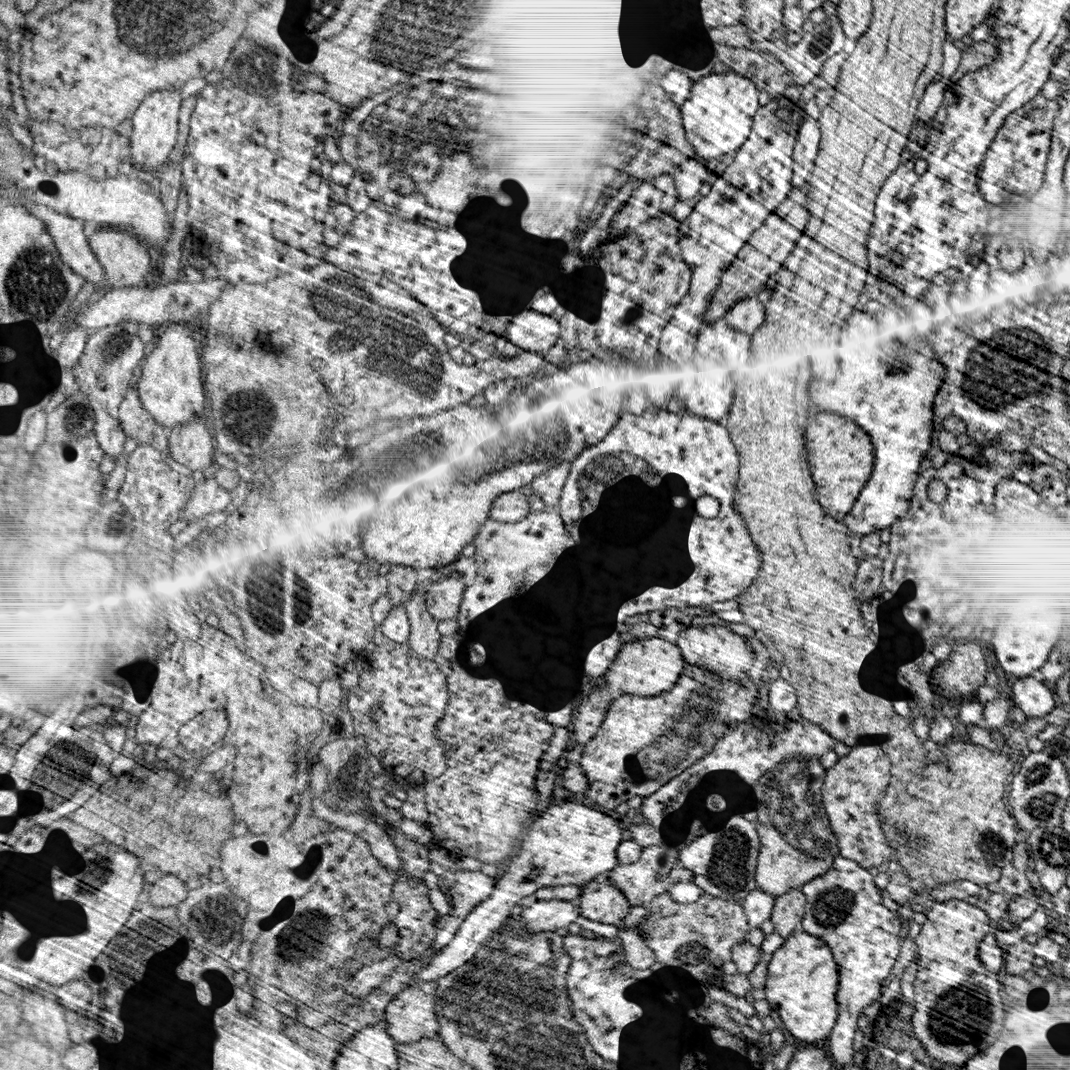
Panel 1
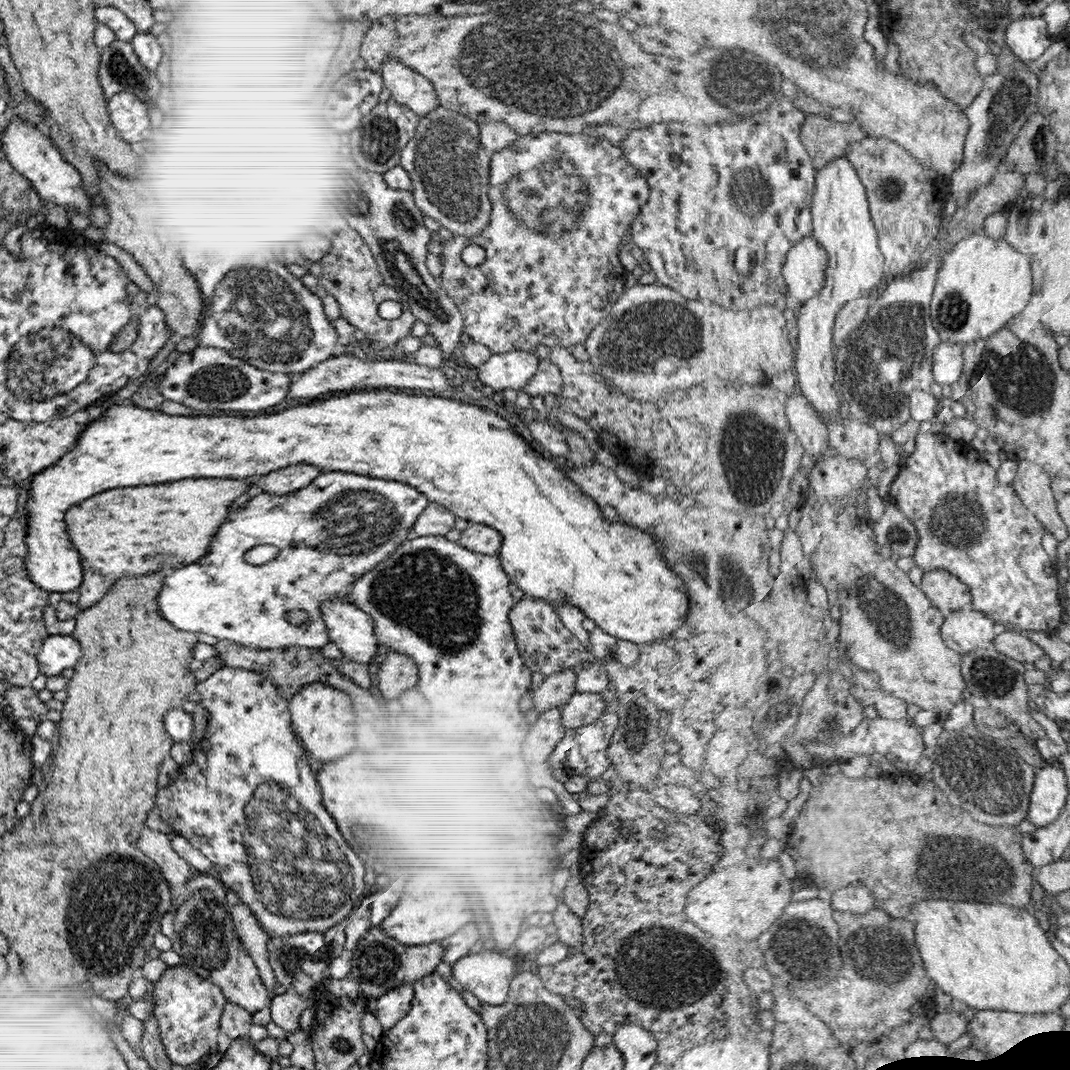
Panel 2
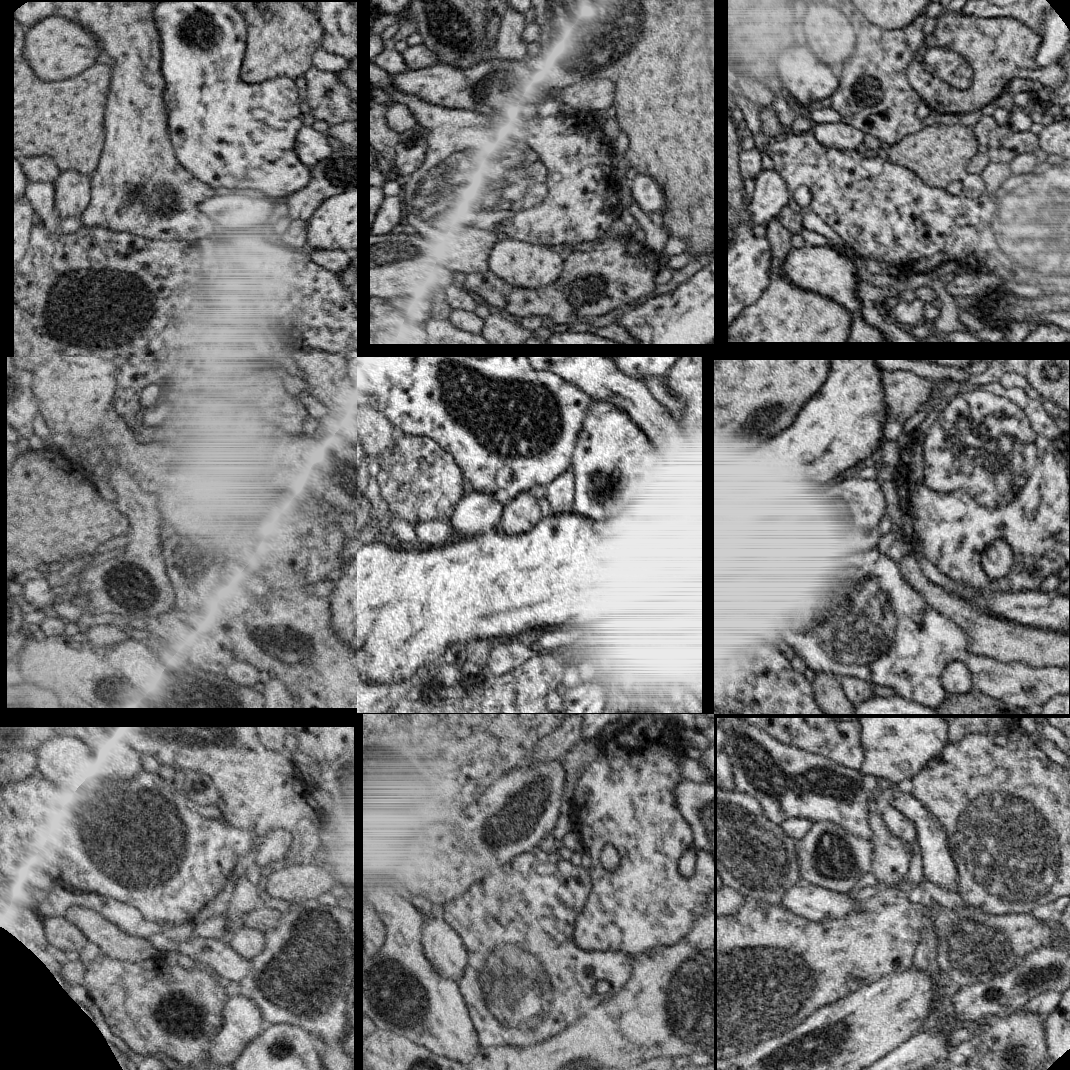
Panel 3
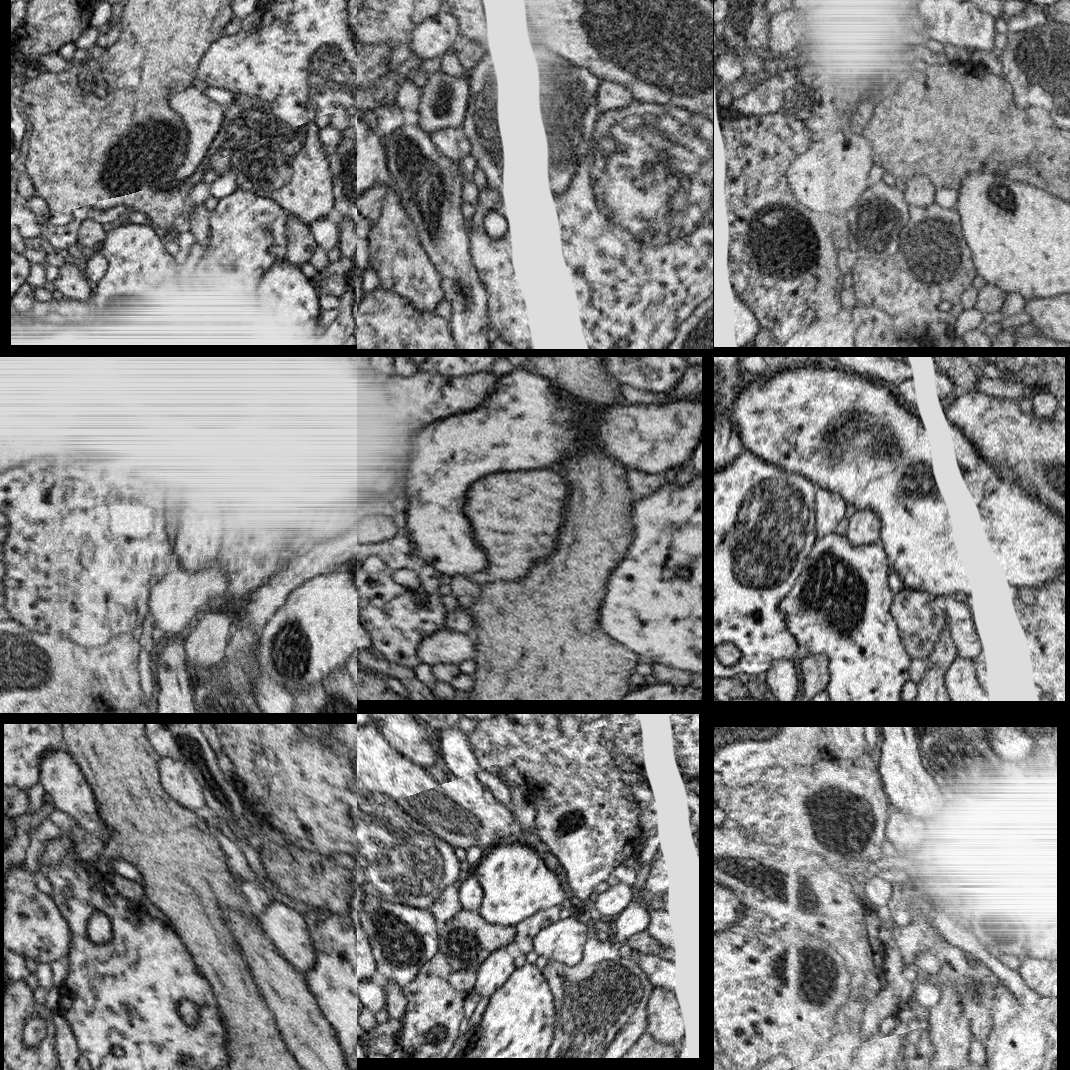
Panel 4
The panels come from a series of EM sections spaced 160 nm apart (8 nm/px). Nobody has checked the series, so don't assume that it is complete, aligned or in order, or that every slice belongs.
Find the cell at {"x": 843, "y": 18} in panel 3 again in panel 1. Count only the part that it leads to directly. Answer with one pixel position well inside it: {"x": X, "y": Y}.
{"x": 1034, "y": 698}

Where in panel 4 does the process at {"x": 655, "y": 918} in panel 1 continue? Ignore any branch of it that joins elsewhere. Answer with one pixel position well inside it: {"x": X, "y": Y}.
{"x": 433, "y": 1018}

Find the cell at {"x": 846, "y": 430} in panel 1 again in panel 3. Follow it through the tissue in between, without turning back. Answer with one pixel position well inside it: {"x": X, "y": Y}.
{"x": 746, "y": 387}

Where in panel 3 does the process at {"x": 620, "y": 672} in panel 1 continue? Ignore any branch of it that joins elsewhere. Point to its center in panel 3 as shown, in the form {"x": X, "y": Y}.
{"x": 524, "y": 265}

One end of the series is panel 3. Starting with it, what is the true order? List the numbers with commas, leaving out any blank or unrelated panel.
3, 2, 4, 1

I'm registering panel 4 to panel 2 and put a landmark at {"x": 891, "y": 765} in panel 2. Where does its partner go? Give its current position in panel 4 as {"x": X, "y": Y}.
{"x": 969, "y": 53}

